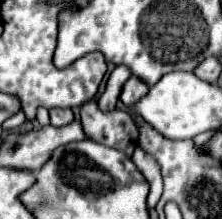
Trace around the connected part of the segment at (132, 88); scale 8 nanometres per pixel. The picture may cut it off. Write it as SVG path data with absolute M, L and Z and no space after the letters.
M131 75L131 77L125 81L119 99L121 99L127 107L131 107L131 105L133 105L135 101L139 101L147 91L149 91L149 85L145 85L145 81L141 81L139 77L133 77L133 75Z

